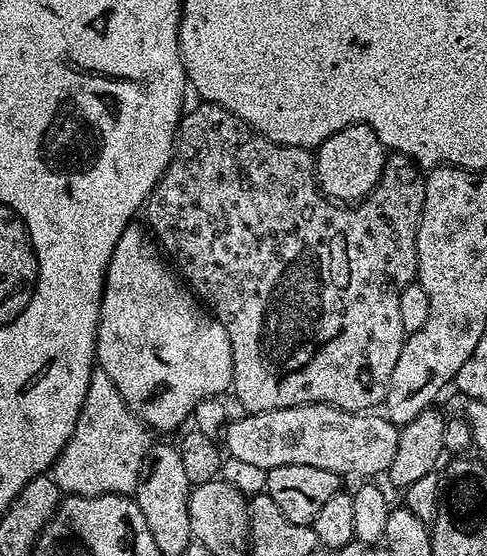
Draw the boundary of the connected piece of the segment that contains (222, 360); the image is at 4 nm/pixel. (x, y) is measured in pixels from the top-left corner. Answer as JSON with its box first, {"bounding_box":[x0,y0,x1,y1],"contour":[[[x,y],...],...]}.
{"bounding_box":[95,223,233,433],"contour":[[[130,223],[123,235],[119,235],[119,243],[115,243],[115,251],[105,276],[105,290],[101,296],[95,361],[115,383],[119,395],[138,420],[150,430],[169,433],[176,425],[192,418],[193,410],[201,400],[220,398],[224,389],[228,390],[232,386],[233,352],[231,339],[223,323],[219,323],[182,284],[156,240],[142,229],[137,223]]]}

